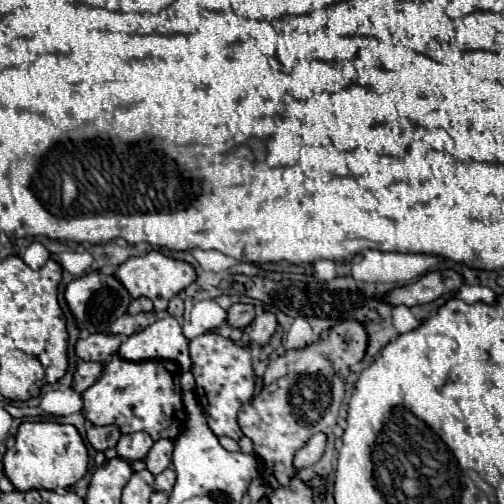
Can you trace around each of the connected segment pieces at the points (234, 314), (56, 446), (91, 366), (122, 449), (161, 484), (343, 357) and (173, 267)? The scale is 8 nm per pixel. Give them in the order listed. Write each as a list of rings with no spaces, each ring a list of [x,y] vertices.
[[[238,303],[238,305],[232,305],[228,309],[228,323],[236,329],[246,329],[252,319],[254,319],[254,307],[252,305]]]
[[[36,421],[22,423],[16,433],[16,443],[4,455],[4,475],[18,491],[30,489],[68,489],[80,481],[88,471],[88,451],[86,445],[72,425]]]
[[[86,361],[78,363],[78,369],[74,373],[74,385],[72,385],[72,389],[76,393],[86,391],[100,377],[100,373],[102,373],[102,365],[100,363],[86,363]]]
[[[130,433],[130,435],[122,435],[118,445],[116,445],[116,453],[122,461],[126,463],[134,463],[134,461],[142,461],[150,447],[154,445],[152,437],[148,437],[148,433]]]
[[[166,469],[164,473],[156,475],[156,481],[154,481],[154,489],[156,491],[162,491],[162,493],[170,493],[172,491],[172,485],[176,481],[176,473],[172,469]]]
[[[344,321],[340,325],[334,325],[328,333],[328,339],[320,339],[316,345],[306,345],[304,349],[298,351],[286,351],[272,363],[268,363],[268,371],[264,375],[264,387],[260,395],[256,395],[250,403],[242,405],[238,413],[238,425],[246,437],[252,439],[254,443],[254,455],[258,455],[266,465],[272,463],[272,473],[278,481],[280,487],[286,487],[292,477],[292,457],[294,453],[318,431],[324,431],[328,437],[328,449],[324,457],[314,465],[314,469],[330,469],[330,457],[334,451],[334,427],[338,423],[338,411],[340,403],[344,399],[344,385],[348,377],[348,367],[362,361],[366,353],[366,333],[364,327],[356,321]]]
[[[150,251],[146,255],[140,257],[130,257],[126,263],[122,263],[116,269],[116,279],[126,287],[126,291],[130,293],[132,299],[138,297],[148,297],[154,303],[154,313],[162,315],[168,309],[168,301],[180,293],[182,289],[186,289],[194,279],[196,279],[196,271],[192,265],[188,265],[186,261],[174,261],[158,251]]]

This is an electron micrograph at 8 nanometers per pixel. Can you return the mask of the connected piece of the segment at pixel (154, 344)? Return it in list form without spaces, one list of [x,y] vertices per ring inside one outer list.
[[[162,315],[148,329],[124,339],[118,353],[128,361],[176,359],[190,369],[188,341],[172,315]]]

